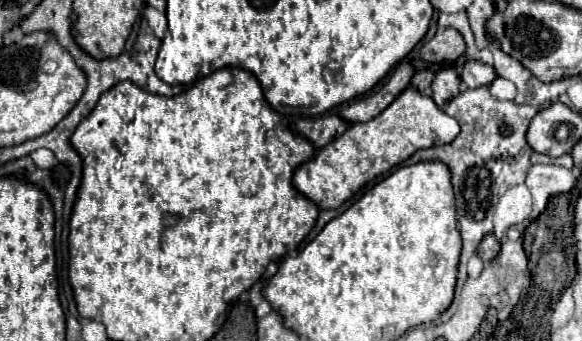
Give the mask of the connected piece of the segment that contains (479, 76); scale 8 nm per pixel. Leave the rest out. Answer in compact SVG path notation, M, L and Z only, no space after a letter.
M466 61L460 71L460 81L468 89L476 89L482 85L490 85L492 77L496 77L494 69L490 65L484 65L482 61Z

